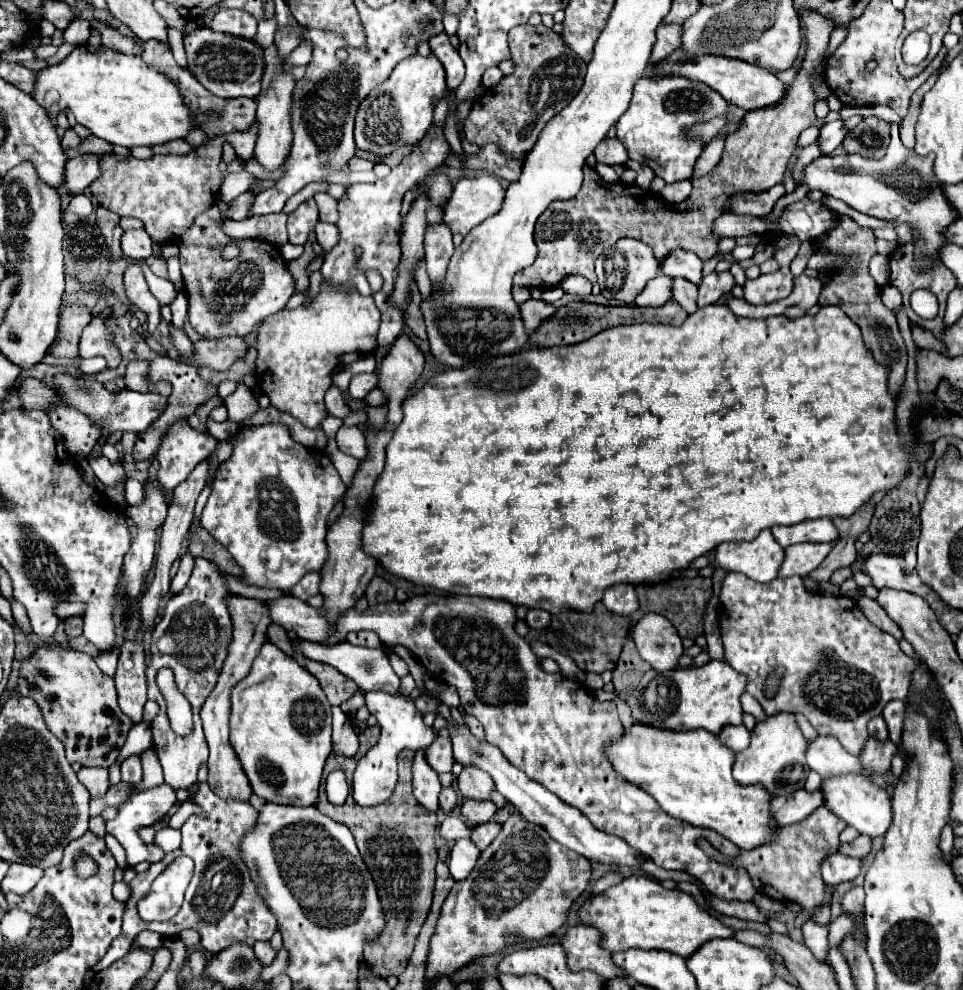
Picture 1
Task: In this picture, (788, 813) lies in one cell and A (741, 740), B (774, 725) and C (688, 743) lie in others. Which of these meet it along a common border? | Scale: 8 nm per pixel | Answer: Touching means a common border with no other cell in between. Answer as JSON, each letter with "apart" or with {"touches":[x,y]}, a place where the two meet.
{"A":"apart","B":{"touches":[788,794]},"C":{"touches":[770,813]}}

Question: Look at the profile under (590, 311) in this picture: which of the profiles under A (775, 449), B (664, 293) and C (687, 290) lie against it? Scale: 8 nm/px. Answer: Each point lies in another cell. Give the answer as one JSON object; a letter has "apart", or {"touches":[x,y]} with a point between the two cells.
{"A":{"touches":[609,328]},"B":{"touches":[652,306]},"C":{"touches":[680,305]}}

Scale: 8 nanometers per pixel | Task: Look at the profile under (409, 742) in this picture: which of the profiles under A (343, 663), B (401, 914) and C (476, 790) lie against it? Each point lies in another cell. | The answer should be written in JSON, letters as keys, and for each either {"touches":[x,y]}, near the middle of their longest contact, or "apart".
{"A":{"touches":[383,692]},"B":{"touches":[381,802]},"C":"apart"}

